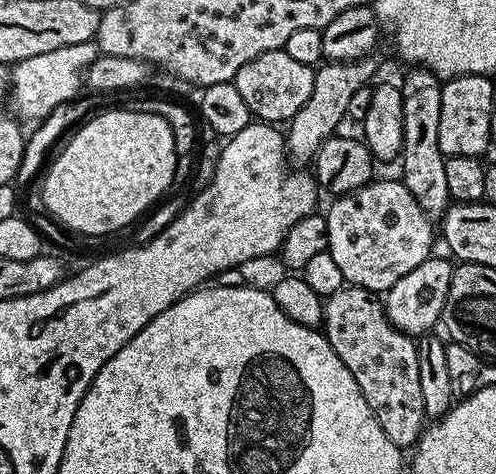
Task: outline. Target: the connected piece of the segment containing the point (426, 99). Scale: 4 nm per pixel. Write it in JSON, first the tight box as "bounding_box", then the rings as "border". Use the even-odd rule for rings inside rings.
{"bounding_box":[401,66,453,217],"border":[[[412,66],[401,82],[401,129],[403,130],[403,175],[401,181],[417,197],[417,205],[428,217],[442,217],[447,214],[453,200],[449,193],[449,181],[445,178],[445,156],[437,129],[441,129],[441,93],[443,83],[432,72],[423,67]]]}

